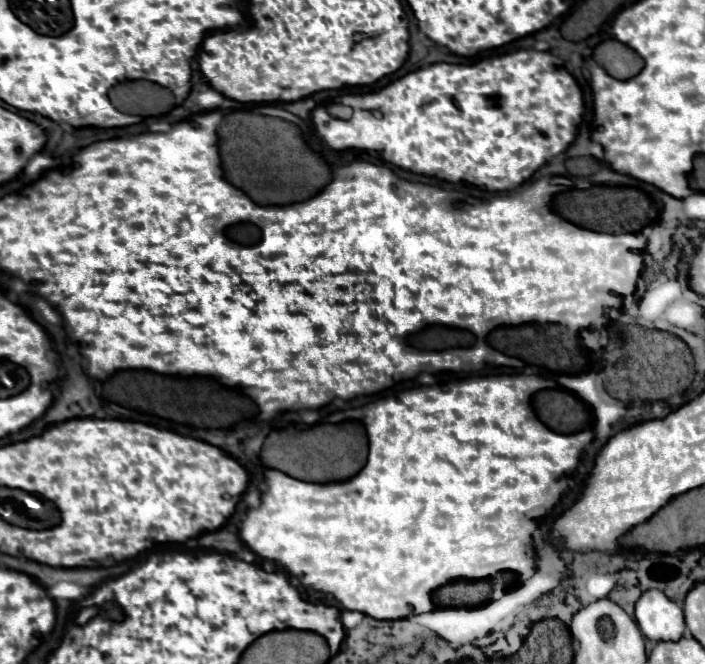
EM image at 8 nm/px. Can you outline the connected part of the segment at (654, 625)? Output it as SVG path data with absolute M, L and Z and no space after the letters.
M650 589L640 597L636 621L650 641L678 641L686 629L682 609L658 589Z

